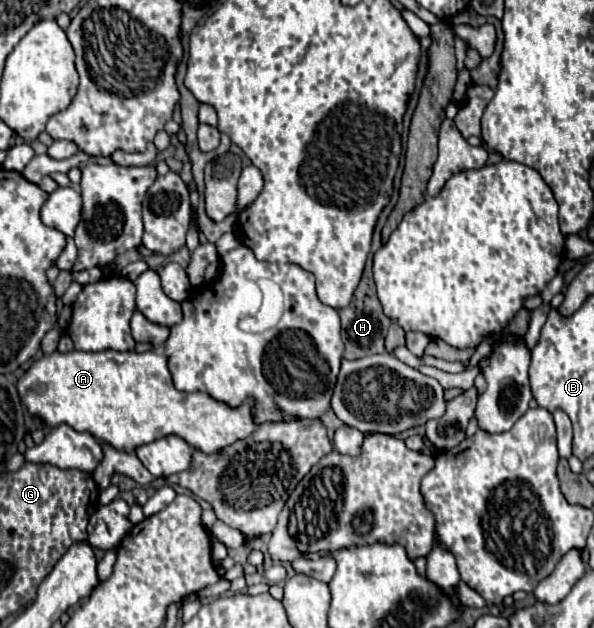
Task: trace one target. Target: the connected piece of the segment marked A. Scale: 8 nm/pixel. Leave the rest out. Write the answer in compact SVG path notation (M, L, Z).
M100 351L100 353L52 353L38 359L18 381L18 391L22 403L28 407L32 415L38 415L48 427L56 427L66 423L76 431L88 431L98 441L110 443L120 451L134 451L140 445L152 443L166 435L178 435L188 445L200 449L202 453L218 453L220 449L252 435L256 431L254 423L254 405L256 401L248 397L242 405L230 407L222 401L212 399L208 393L184 393L178 391L172 383L172 375L168 369L168 357L160 351Z

